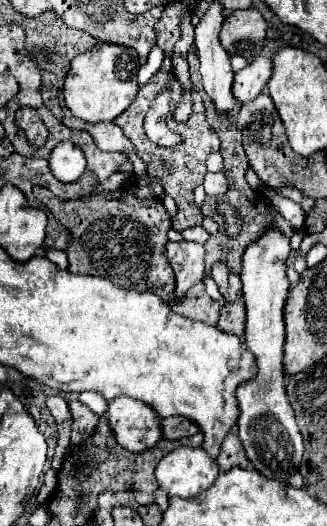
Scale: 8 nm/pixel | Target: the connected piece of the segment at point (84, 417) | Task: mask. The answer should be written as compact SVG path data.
M70 400L68 402L70 412L72 412L72 444L76 442L84 442L84 438L88 438L90 432L86 430L95 430L99 415L95 415L87 406L84 406L80 400Z

